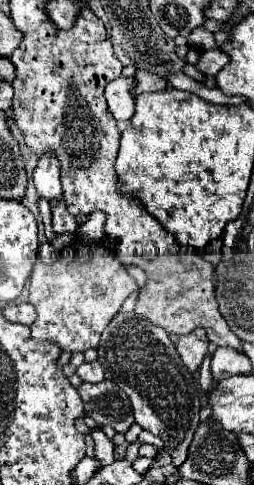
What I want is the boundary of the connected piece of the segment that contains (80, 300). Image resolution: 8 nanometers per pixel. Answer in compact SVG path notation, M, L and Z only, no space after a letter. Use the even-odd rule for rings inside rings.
M74 240L72 254L62 254L54 264L36 264L30 278L30 304L36 308L38 318L30 326L34 340L38 342L54 342L62 352L86 352L88 348L96 348L100 342L100 334L110 324L110 320L118 314L124 300L138 290L134 278L130 278L124 266L116 260L114 252L102 244L80 244Z

